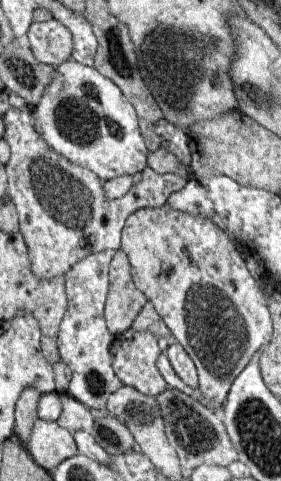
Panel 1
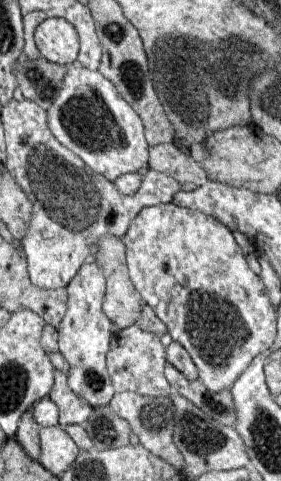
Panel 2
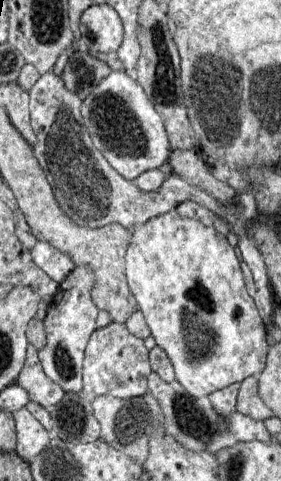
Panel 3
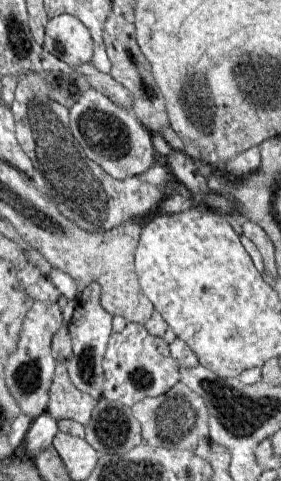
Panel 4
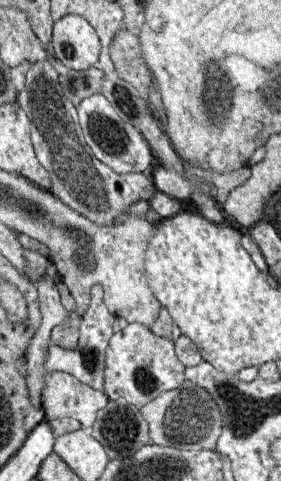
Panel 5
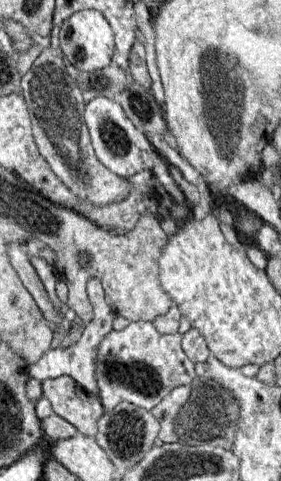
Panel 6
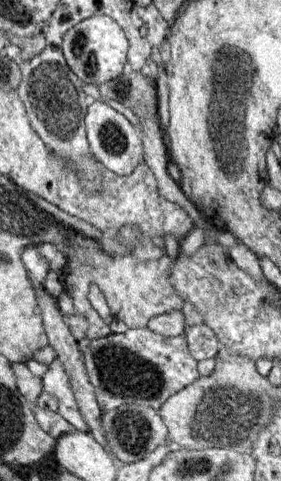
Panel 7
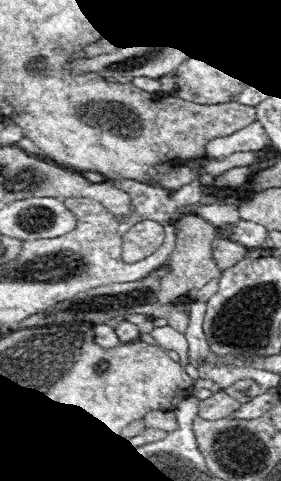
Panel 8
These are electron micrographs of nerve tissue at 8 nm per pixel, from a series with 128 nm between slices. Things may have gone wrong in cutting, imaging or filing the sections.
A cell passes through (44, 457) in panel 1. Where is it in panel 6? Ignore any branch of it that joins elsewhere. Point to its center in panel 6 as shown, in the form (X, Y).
(81, 456)

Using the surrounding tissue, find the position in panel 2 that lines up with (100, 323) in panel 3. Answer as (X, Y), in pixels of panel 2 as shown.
(114, 330)

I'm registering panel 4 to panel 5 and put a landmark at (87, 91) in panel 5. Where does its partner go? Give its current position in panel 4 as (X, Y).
(89, 92)

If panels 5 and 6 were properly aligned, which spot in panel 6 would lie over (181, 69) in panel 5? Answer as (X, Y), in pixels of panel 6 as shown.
(177, 67)

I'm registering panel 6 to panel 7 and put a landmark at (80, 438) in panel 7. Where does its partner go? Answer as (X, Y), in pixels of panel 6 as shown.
(82, 443)

